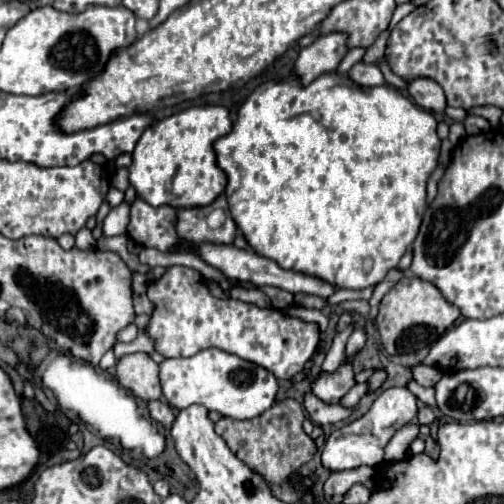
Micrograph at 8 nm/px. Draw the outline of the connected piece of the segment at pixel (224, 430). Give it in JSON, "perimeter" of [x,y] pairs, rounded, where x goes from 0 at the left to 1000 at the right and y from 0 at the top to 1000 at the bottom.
{"perimeter":[[[569,790],[562,798],[546,798],[526,821],[498,833],[462,833],[438,829],[427,841],[431,861],[446,873],[458,897],[486,917],[502,937],[518,940],[534,960],[562,960],[593,925],[617,913],[625,901],[621,873],[601,857],[597,841],[605,833],[605,813],[593,798]]]}

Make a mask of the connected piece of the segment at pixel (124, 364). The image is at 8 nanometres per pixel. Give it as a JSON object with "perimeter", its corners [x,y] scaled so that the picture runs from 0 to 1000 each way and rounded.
{"perimeter":[[[272,698],[244,706],[232,718],[232,754],[240,758],[240,766],[260,774],[272,790],[288,798],[319,790],[315,722],[304,718],[296,702]]]}

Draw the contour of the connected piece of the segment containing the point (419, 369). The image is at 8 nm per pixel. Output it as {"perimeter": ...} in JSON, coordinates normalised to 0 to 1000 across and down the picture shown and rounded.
{"perimeter":[[[823,722],[815,738],[819,738],[823,758],[835,762],[835,766],[863,766],[863,762],[875,754],[875,746],[879,746],[867,730],[859,730],[859,726],[839,726],[839,722]]]}

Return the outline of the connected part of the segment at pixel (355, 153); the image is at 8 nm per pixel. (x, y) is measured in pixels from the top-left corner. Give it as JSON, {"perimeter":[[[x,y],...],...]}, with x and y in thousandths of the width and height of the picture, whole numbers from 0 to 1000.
{"perimeter":[[[645,147],[645,155],[629,155],[621,171],[589,171],[589,163],[573,163],[565,155],[562,163],[526,163],[518,167],[490,202],[474,214],[470,242],[462,246],[462,258],[435,274],[427,282],[427,306],[431,306],[431,329],[450,349],[450,373],[446,389],[454,401],[454,421],[470,444],[470,452],[482,460],[490,484],[522,512],[546,516],[558,532],[597,540],[609,548],[637,552],[641,560],[661,563],[665,571],[685,575],[720,575],[728,567],[752,563],[772,536],[788,528],[804,496],[819,484],[827,456],[835,448],[835,429],[847,409],[847,353],[867,329],[871,302],[875,302],[875,278],[867,270],[867,242],[855,222],[827,214],[812,194],[804,194],[796,183],[788,183],[780,171],[748,171],[748,175],[716,175],[704,163],[696,163],[688,151],[673,147]]]}

